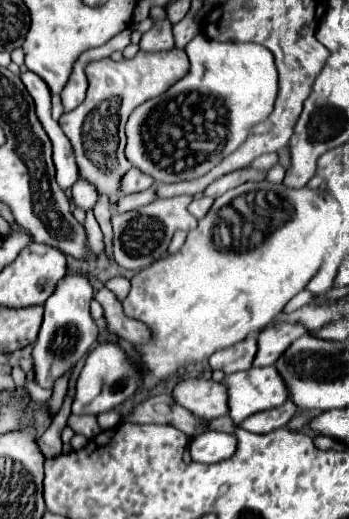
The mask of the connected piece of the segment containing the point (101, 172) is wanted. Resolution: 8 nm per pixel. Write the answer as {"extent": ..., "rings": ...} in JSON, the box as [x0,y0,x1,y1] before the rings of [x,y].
{"extent":[58,49,188,207],"rings":[[[182,49],[158,53],[140,51],[136,57],[122,59],[120,63],[112,59],[100,59],[86,65],[88,95],[74,111],[62,115],[58,123],[72,143],[80,177],[92,183],[100,195],[108,195],[112,207],[116,207],[120,201],[122,177],[132,169],[132,163],[124,155],[124,125],[128,115],[144,101],[162,95],[172,83],[188,73],[188,67],[188,55]]]}

